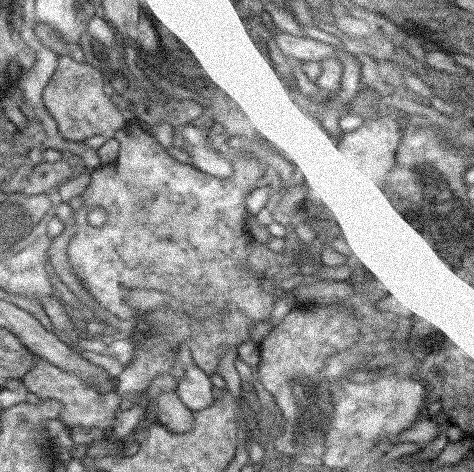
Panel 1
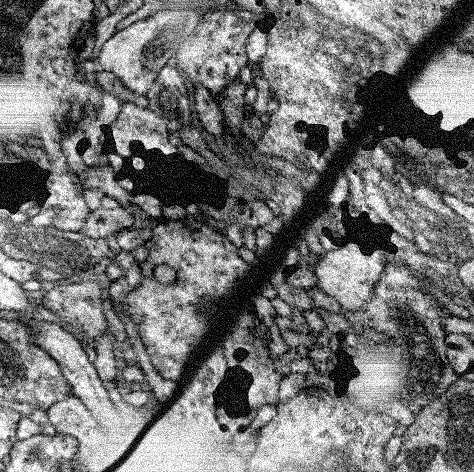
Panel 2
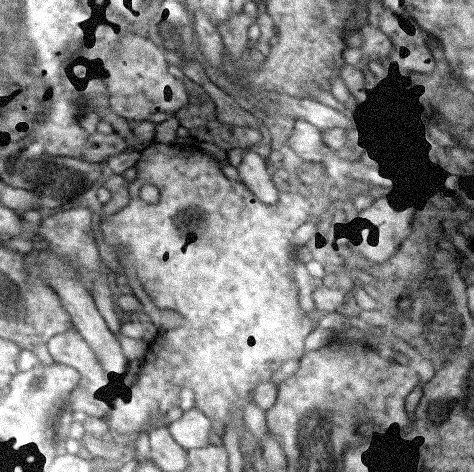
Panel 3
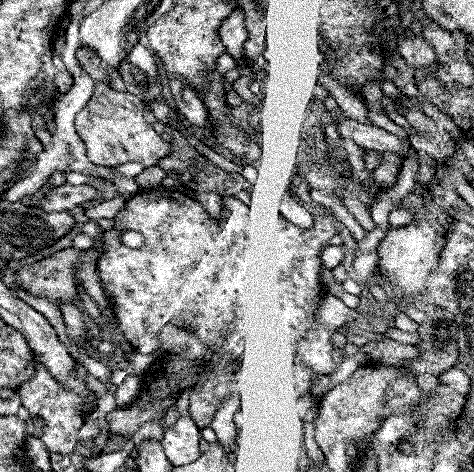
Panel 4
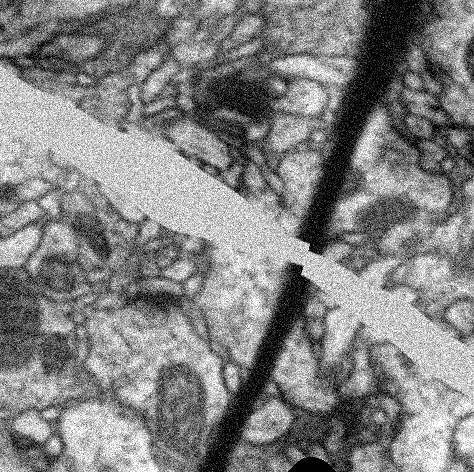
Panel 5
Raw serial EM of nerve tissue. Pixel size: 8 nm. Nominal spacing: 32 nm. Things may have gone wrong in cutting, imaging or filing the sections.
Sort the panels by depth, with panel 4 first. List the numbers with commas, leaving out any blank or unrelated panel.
4, 1, 2, 3, 5

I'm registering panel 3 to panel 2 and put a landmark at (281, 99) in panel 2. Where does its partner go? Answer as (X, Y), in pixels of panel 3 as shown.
(285, 33)

